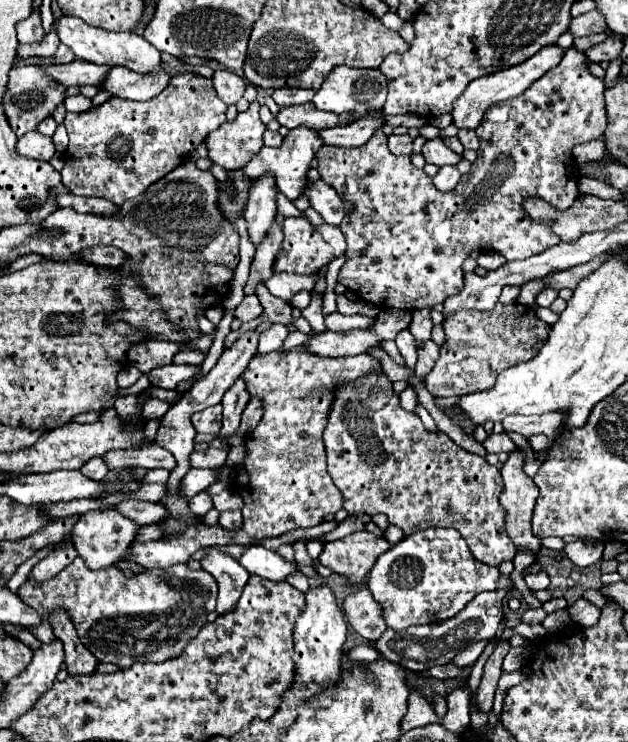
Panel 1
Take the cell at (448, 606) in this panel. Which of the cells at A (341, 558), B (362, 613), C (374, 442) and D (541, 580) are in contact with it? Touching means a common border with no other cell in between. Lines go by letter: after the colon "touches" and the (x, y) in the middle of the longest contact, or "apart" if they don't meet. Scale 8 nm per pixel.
A: touches (374, 563)
B: touches (379, 605)
C: touches (461, 537)
D: apart

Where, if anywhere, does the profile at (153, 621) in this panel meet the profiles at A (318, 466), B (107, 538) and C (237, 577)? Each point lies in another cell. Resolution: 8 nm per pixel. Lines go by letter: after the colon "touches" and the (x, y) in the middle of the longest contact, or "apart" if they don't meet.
A: touches (166, 567)
B: touches (90, 567)
C: touches (216, 594)

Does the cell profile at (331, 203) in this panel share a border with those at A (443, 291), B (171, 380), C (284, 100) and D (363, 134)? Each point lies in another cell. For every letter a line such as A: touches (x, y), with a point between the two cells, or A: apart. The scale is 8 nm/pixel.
A: touches (337, 195)
B: apart
C: apart
D: apart

